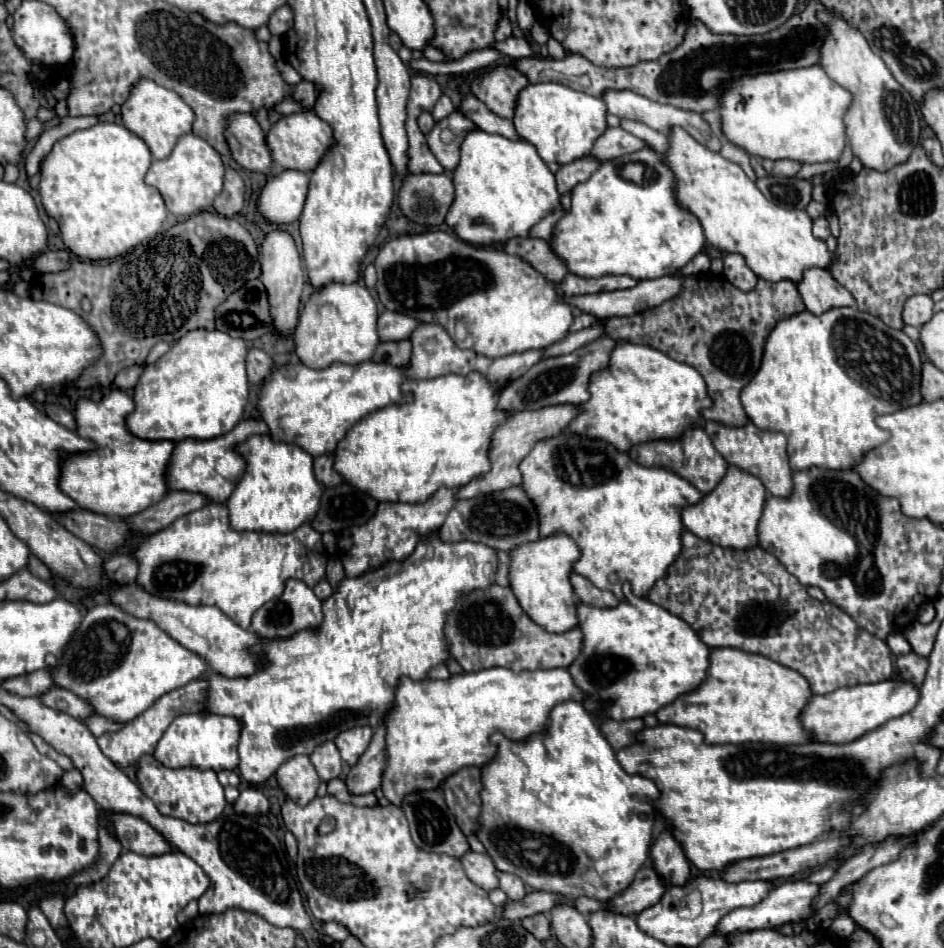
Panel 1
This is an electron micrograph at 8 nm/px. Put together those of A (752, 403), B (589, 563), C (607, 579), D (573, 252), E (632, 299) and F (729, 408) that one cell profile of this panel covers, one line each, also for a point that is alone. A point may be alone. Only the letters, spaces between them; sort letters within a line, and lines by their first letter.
A
B C
D
E
F

